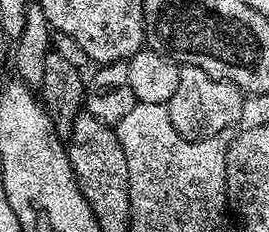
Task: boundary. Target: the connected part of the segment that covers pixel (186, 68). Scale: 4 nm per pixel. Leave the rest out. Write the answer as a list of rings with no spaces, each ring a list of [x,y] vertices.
[[[180,65],[178,88],[168,101],[170,123],[183,137],[191,141],[201,141],[210,135],[218,135],[222,131],[232,129],[236,120],[241,120],[244,112],[245,94],[236,85],[228,81],[219,81],[206,71],[193,65]]]

